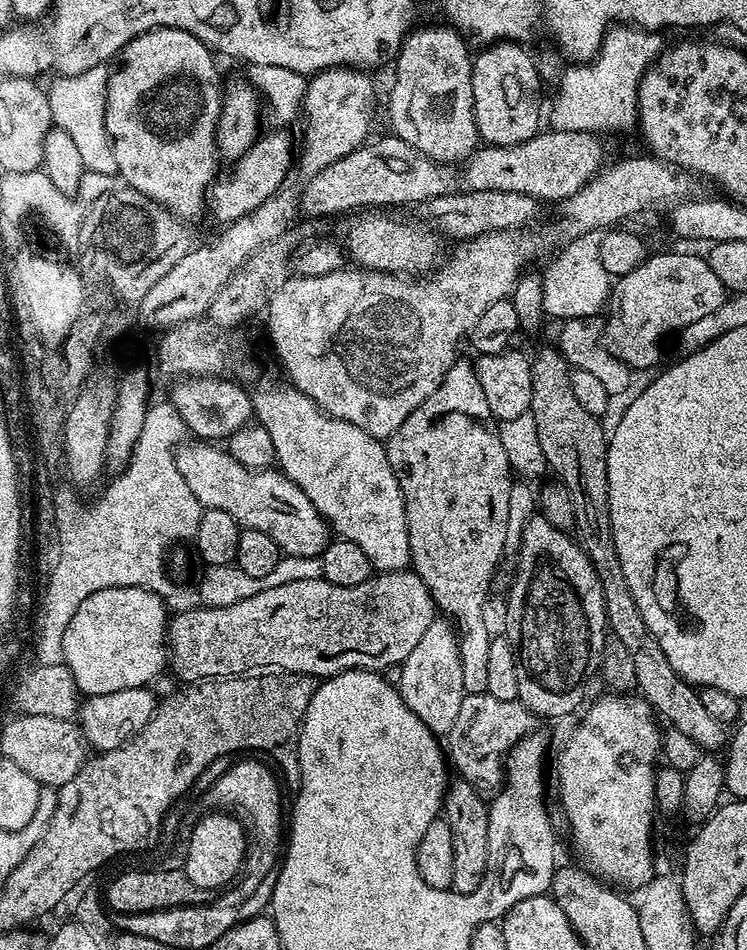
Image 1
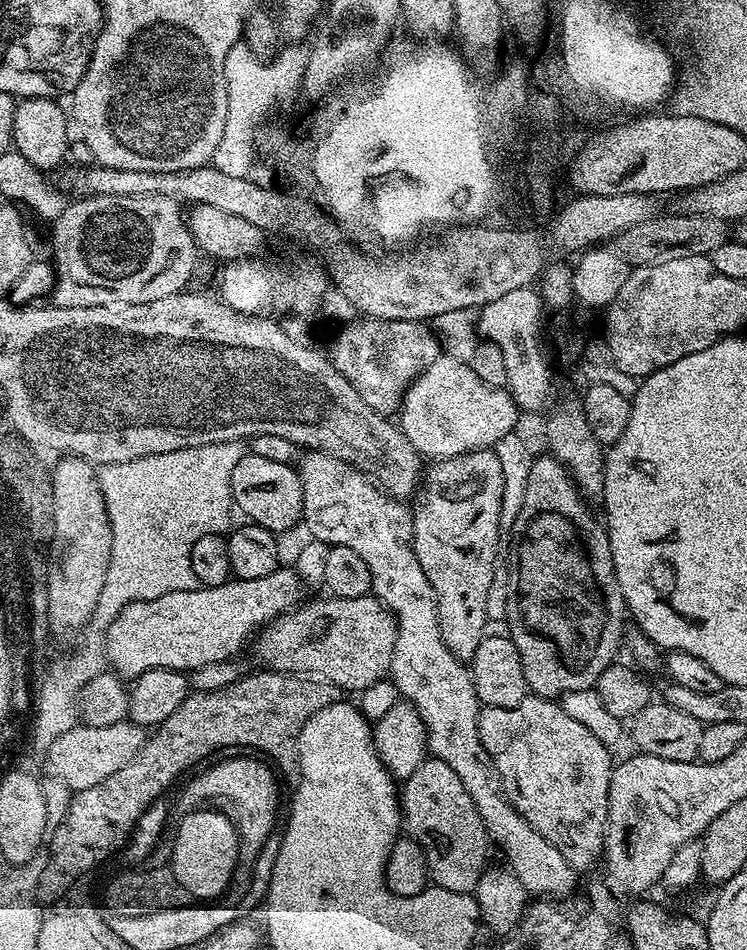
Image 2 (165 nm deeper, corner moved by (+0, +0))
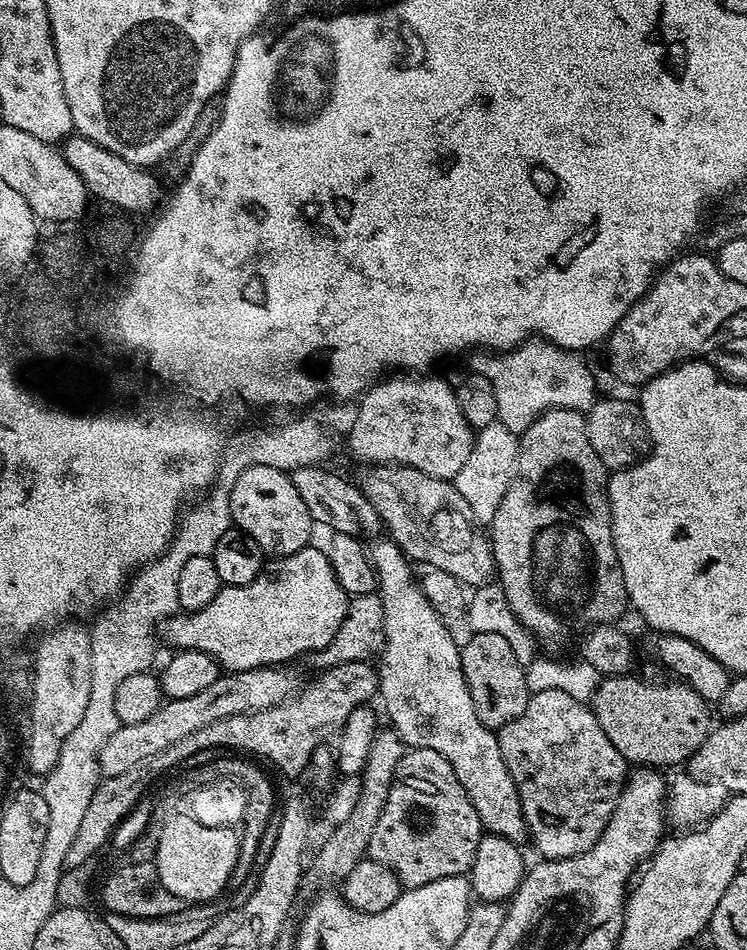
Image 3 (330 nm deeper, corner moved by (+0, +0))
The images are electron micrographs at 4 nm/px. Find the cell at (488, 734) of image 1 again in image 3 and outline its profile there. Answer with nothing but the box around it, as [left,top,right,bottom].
[496,690,630,860]

